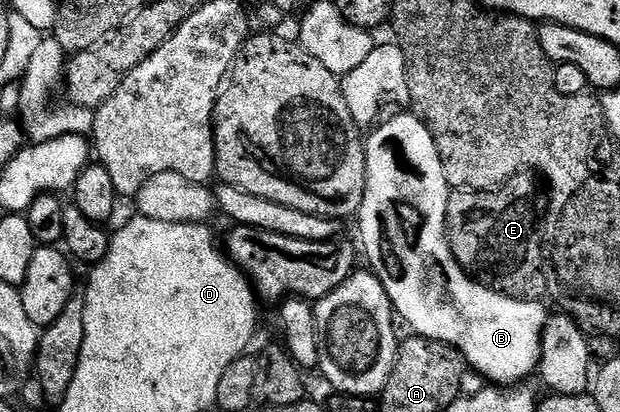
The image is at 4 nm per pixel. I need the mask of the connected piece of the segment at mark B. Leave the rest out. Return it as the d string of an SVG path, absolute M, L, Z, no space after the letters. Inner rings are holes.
M411 112L399 114L387 122L382 121L366 139L365 159L367 160L368 184L364 189L363 204L360 206L360 212L355 215L355 223L361 229L360 249L363 251L363 258L369 261L368 269L377 275L377 279L383 284L387 296L393 302L394 311L410 326L414 335L446 342L448 346L453 346L464 356L466 363L473 366L482 374L483 377L489 378L493 384L521 384L526 381L525 378L529 373L538 369L541 360L541 337L545 321L551 317L550 311L545 311L544 301L529 301L527 299L513 299L511 296L500 294L491 288L484 286L483 283L477 282L476 279L469 277L465 269L455 260L455 256L449 247L449 238L445 235L445 221L447 220L447 200L450 196L447 178L443 173L442 157L439 156L438 146L435 144L434 137L431 136L430 130L424 121Z

